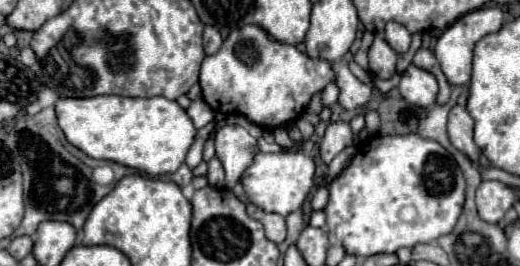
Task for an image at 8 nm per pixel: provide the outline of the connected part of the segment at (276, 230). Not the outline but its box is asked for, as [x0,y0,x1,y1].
[247,203,287,243]

